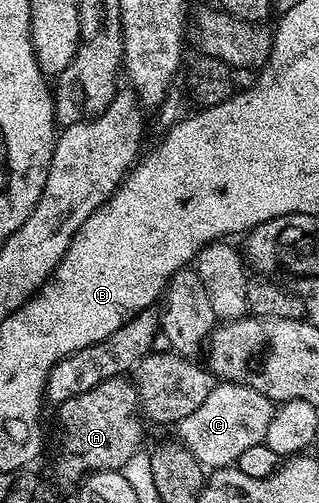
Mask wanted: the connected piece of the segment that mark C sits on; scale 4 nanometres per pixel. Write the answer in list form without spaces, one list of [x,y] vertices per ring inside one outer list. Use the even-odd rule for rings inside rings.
[[[214,383],[211,394],[192,414],[187,414],[176,425],[180,443],[195,454],[195,458],[206,469],[216,470],[236,465],[239,454],[250,446],[265,442],[267,426],[271,426],[274,401],[269,400],[259,390],[251,390],[246,384]]]

